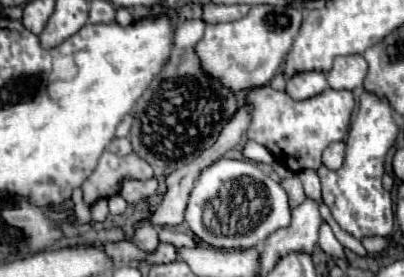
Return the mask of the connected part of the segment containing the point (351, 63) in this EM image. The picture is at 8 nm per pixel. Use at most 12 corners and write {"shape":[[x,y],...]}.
{"shape":[[364,56],[334,60],[328,86],[356,90],[366,76]]}

